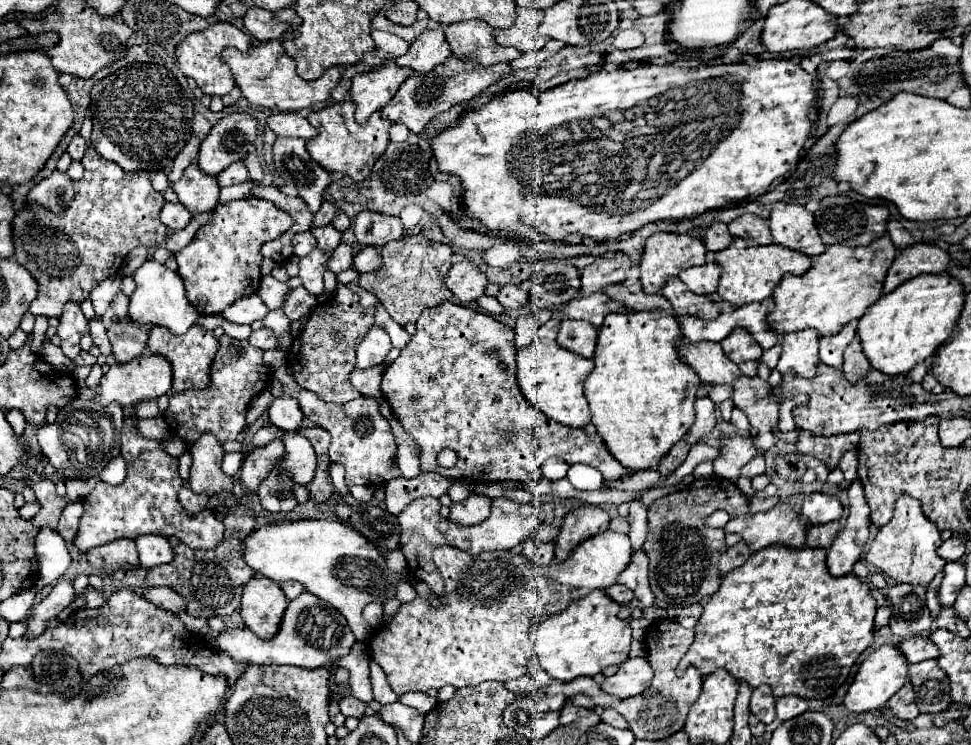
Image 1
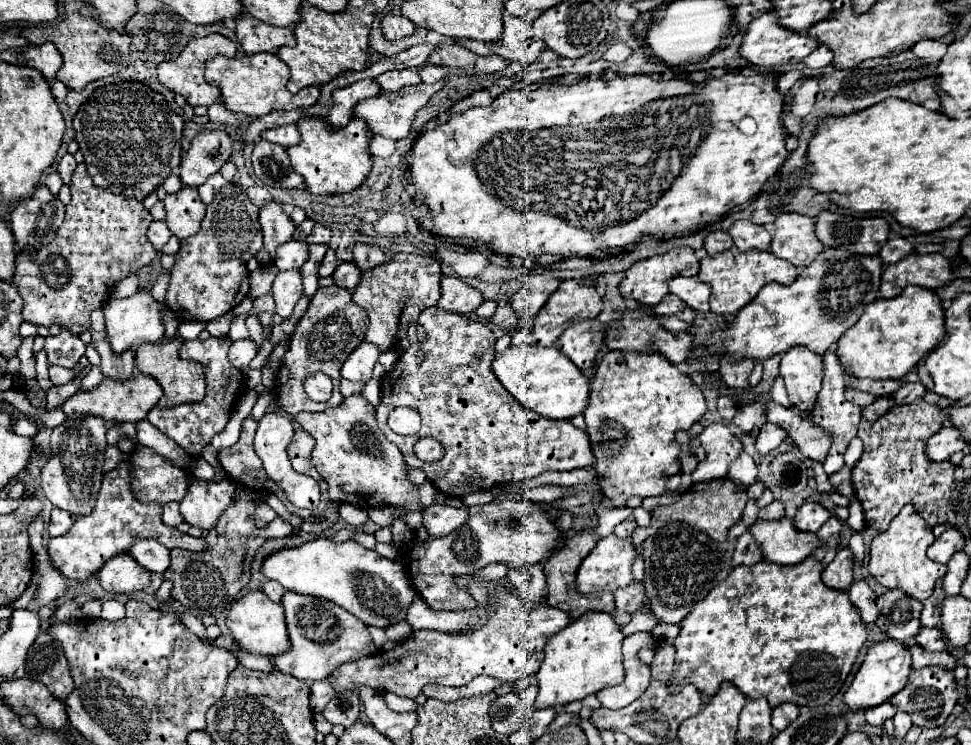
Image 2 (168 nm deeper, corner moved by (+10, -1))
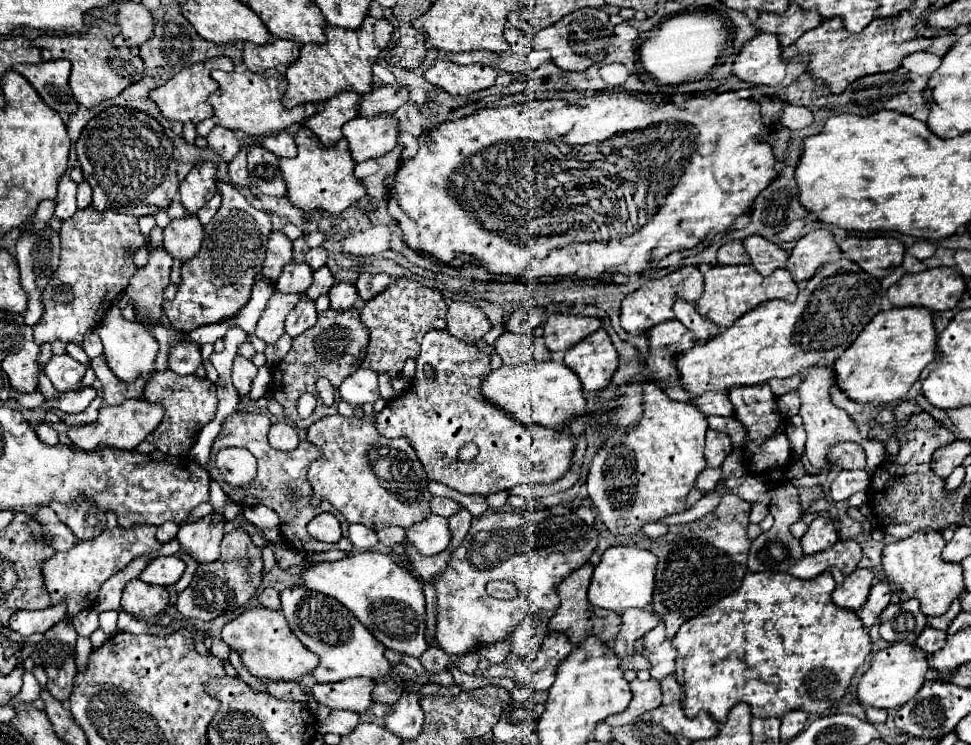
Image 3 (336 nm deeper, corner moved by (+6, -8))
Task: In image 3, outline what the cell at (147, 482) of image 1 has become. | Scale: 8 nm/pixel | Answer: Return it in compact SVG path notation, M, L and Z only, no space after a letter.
M137 525L131 529L107 529L99 537L91 541L77 543L71 551L55 553L51 559L43 563L43 579L45 589L49 591L51 605L57 605L61 601L67 603L67 617L75 617L77 613L91 609L95 605L95 599L99 595L101 585L119 573L123 567L127 567L135 557L149 555L161 549L161 543L155 539L155 527Z

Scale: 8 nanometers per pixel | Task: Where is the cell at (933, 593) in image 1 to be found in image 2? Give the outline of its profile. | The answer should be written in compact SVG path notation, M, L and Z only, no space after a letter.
M937 582L933 594L923 602L923 610L921 610L921 622L923 622L923 626L931 628L931 626L937 626L937 624L939 624L943 598L945 598L945 594L943 594L943 590L941 590L941 584Z

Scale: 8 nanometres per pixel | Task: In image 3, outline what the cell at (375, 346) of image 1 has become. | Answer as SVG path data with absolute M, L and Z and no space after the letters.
M357 369L353 375L349 375L341 383L339 395L343 401L347 401L353 407L363 407L365 403L375 403L379 399L377 373L373 373L369 369Z

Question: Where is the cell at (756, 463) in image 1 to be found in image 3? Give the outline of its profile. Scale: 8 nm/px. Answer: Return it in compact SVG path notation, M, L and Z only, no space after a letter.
M837 443L829 455L829 461L843 469L865 469L865 451L857 443Z

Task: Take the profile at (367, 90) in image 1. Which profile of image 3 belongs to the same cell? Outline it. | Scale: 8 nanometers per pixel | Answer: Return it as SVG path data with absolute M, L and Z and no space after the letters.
M341 91L329 101L325 101L323 109L317 115L303 121L301 125L313 131L313 135L325 147L333 147L343 137L341 127L345 125L345 121L357 117L357 111L359 111L359 95L353 91Z

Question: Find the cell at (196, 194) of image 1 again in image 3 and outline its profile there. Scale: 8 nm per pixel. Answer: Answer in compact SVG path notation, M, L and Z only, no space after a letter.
M185 215L181 219L173 219L165 227L163 247L181 263L187 263L193 255L197 255L203 241L203 225L197 221L195 215Z

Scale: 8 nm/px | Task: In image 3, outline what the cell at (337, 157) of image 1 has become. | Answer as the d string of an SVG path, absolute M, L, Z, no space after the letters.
M301 127L295 133L295 143L297 143L297 157L279 159L279 167L287 185L287 199L295 207L303 211L319 209L329 213L341 213L343 209L347 209L365 195L363 183L353 175L355 163L351 159L345 139L341 139L335 147L323 147L309 129Z

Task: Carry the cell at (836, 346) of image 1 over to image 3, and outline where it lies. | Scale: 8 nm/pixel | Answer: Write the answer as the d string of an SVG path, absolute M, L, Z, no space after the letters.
M839 471L837 479L831 483L831 499L845 501L857 491L865 491L869 487L869 475L865 471Z

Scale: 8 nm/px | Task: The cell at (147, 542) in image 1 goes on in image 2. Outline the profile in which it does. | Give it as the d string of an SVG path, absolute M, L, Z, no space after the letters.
M137 540L129 552L149 572L165 572L171 564L169 550L157 540Z

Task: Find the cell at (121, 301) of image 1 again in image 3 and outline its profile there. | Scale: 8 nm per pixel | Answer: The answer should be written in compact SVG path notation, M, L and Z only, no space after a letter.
M89 331L89 335L85 335L85 341L83 341L83 351L87 353L87 357L89 357L89 359L103 355L103 347L101 347L99 335L97 335L95 331Z

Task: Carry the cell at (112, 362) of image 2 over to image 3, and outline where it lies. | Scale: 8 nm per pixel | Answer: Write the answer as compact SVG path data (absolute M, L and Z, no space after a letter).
M105 357L91 359L91 367L95 371L95 377L103 385L103 405L119 405L127 399L139 399L145 389L145 379L137 379L135 383L121 383L107 367Z

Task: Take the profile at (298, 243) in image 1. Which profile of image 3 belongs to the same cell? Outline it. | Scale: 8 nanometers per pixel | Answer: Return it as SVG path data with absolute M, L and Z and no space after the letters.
M291 261L283 269L283 273L281 273L281 277L279 277L279 281L277 281L275 287L281 293L303 295L307 291L307 287L309 287L311 279L313 279L313 271L311 271L311 267L307 263L295 263L295 261Z

